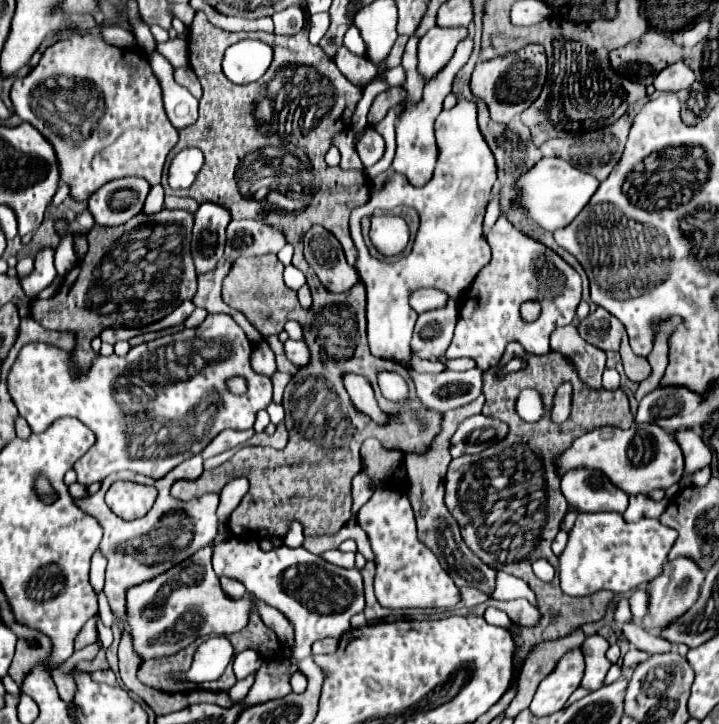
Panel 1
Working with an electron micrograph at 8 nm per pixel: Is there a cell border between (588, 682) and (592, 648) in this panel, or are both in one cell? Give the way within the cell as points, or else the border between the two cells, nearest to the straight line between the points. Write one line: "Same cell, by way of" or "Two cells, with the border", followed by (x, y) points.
Same cell, by way of (592, 665)

